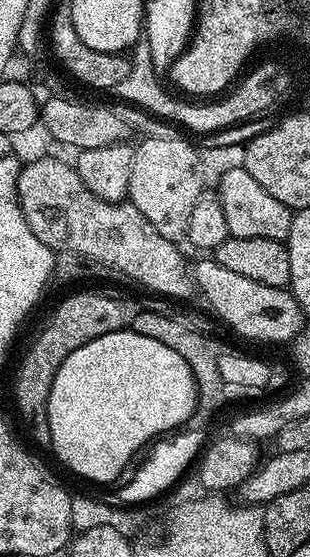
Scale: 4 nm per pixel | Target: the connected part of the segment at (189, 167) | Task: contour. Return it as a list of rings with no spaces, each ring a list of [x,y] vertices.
[[[142,136],[136,142],[131,159],[131,183],[128,200],[168,241],[180,242],[187,231],[187,222],[195,208],[195,199],[206,188],[203,171],[200,170],[198,146],[181,137]]]

